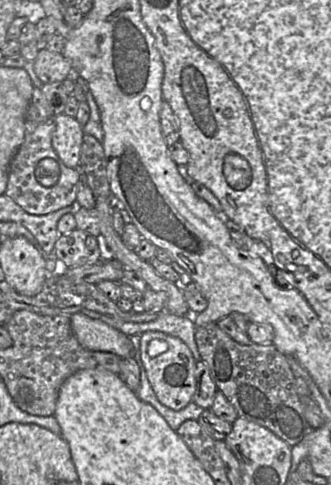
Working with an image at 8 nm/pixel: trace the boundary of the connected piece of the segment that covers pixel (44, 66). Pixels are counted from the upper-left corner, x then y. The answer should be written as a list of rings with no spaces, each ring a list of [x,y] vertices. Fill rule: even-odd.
[[[40,48],[33,61],[34,71],[43,84],[63,82],[73,76],[73,67],[61,53]]]

